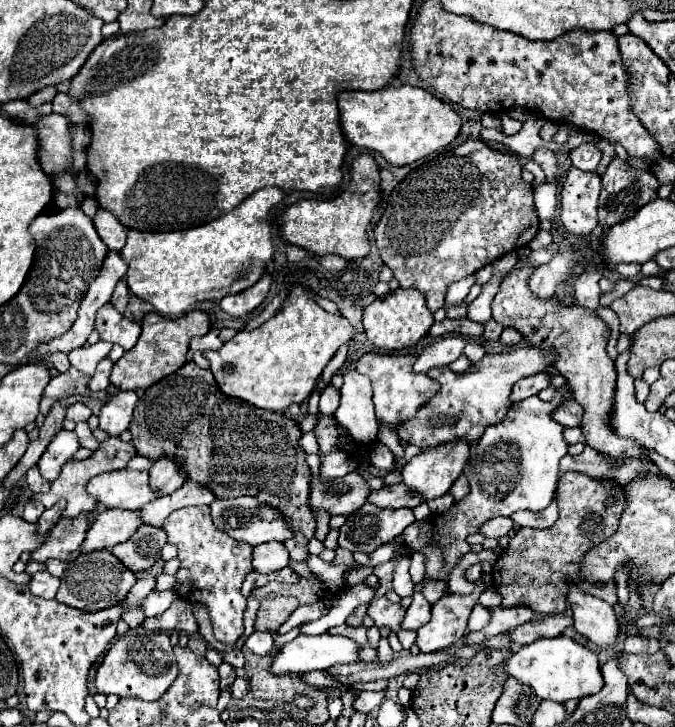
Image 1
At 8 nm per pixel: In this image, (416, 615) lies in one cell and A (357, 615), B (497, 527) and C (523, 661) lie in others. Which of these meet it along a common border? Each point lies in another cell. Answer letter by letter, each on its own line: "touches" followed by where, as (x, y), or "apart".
A: apart
B: apart
C: apart

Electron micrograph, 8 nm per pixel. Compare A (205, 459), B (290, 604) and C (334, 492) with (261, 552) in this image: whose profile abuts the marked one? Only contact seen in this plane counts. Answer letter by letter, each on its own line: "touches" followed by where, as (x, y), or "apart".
A: touches (287, 550)
B: apart
C: apart

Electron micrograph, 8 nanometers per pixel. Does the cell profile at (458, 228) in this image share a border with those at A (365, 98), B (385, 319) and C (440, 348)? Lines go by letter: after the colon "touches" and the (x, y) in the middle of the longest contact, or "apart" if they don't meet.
A: touches (435, 153)
B: touches (424, 295)
C: apart

